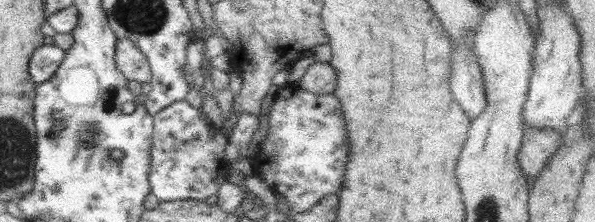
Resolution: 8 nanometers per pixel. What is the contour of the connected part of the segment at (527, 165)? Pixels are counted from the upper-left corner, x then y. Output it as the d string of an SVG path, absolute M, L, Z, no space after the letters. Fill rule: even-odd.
M524 129L521 151L517 155L523 173L537 177L557 153L561 141L562 134L553 129Z

